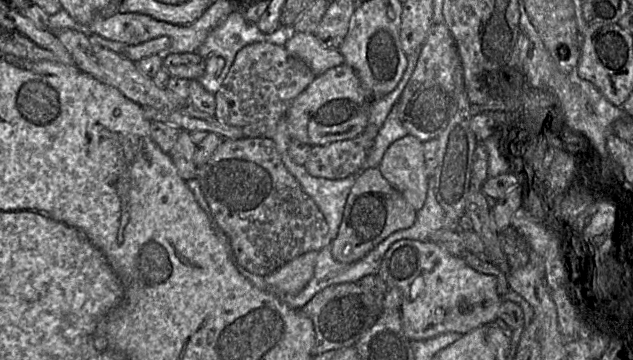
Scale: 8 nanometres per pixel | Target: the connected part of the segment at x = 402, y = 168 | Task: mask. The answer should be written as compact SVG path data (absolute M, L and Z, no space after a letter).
M407 134L394 141L386 150L378 169L416 211L424 205L428 178L423 143Z

